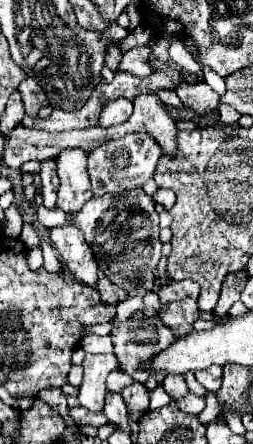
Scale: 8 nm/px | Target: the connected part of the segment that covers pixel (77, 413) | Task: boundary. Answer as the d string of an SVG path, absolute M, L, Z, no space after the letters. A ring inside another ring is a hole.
M82 405L70 407L70 417L74 419L76 425L94 425L94 427L100 427L100 425L108 423L108 419L102 413L90 413Z

